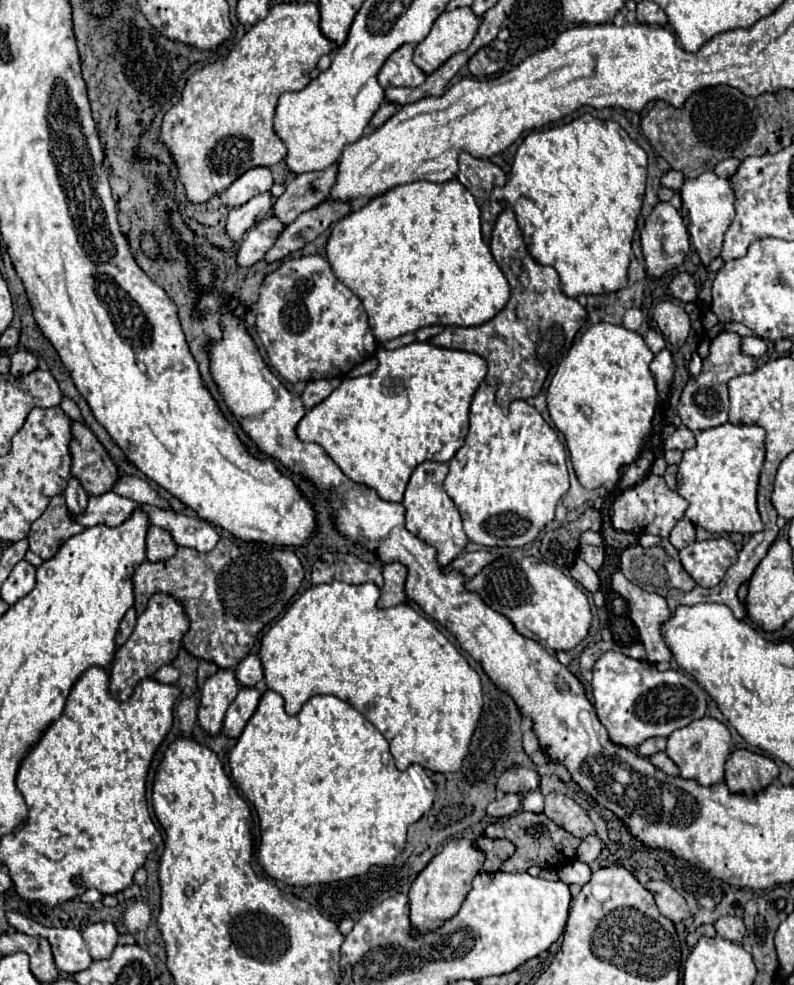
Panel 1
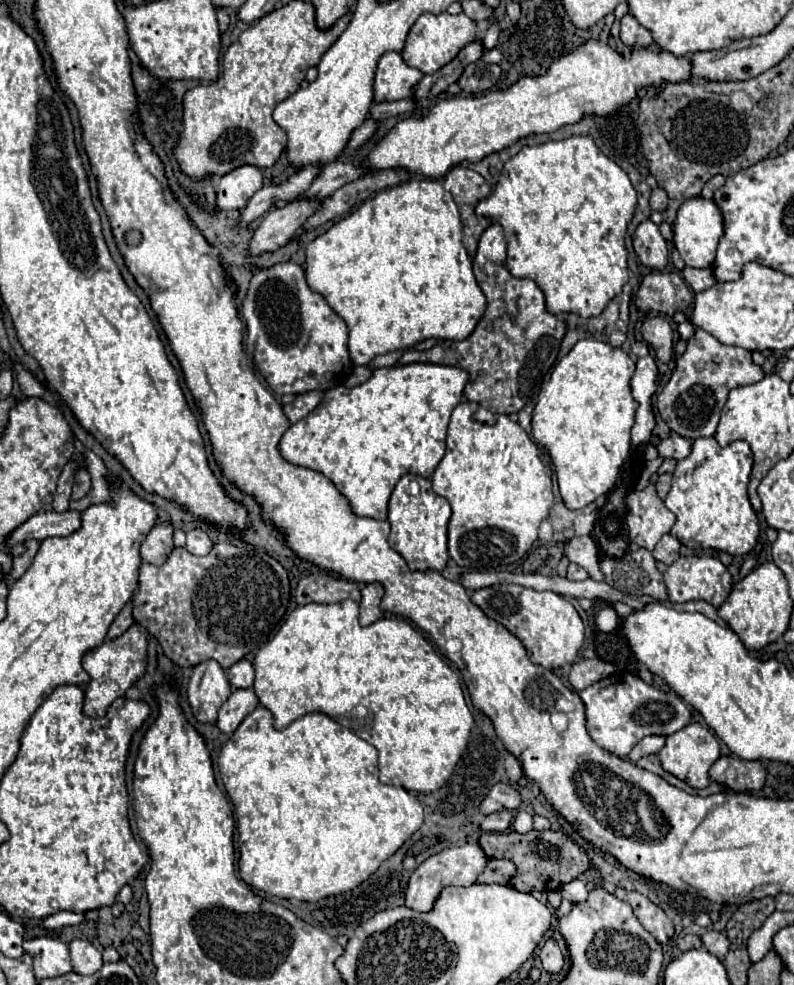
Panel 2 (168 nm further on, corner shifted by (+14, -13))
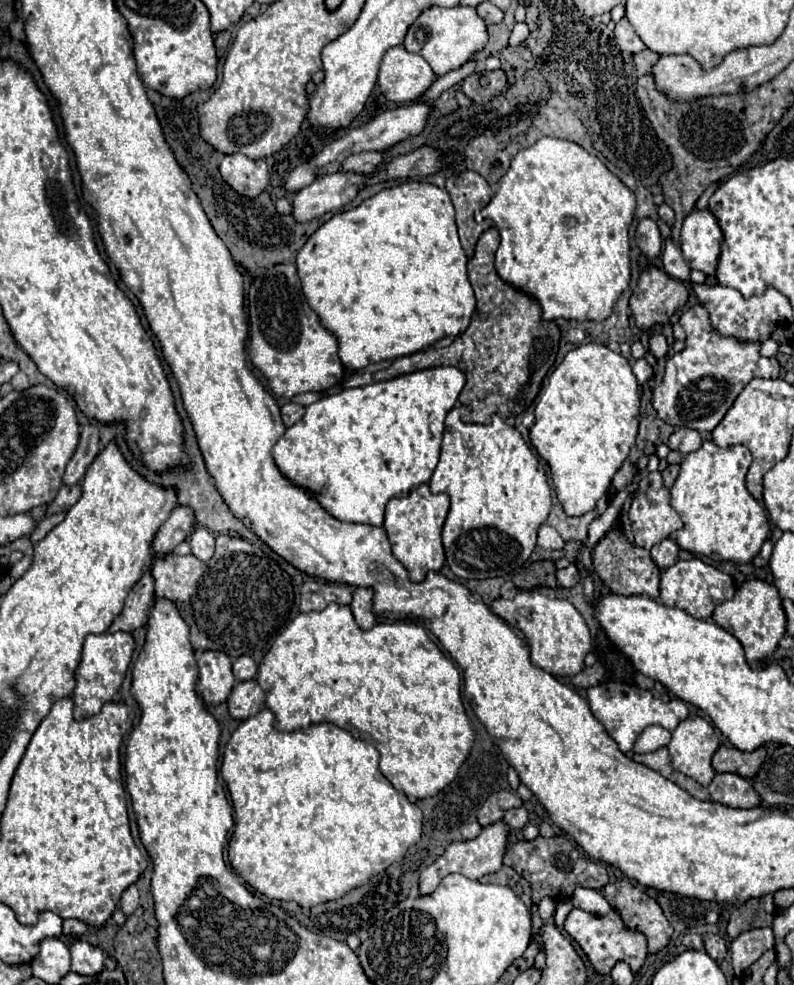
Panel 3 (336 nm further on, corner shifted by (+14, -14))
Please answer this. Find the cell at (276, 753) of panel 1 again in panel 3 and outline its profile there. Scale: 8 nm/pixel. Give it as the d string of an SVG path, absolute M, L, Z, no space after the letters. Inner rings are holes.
M262 709L260 713L256 713L254 717L242 721L238 725L238 729L232 733L226 749L224 749L224 757L222 757L222 779L226 781L226 787L230 791L232 797L232 805L234 805L234 815L236 815L236 829L230 837L228 843L228 859L230 865L234 867L234 871L238 871L238 875L258 893L266 895L268 899L278 899L278 901L296 901L300 907L308 909L312 905L320 905L332 899L340 899L342 895L346 895L350 889L364 885L366 881L370 881L374 875L386 871L394 861L400 861L404 857L404 853L408 851L410 845L420 841L420 833L422 833L422 811L408 801L408 797L404 793L398 793L392 783L380 773L378 769L378 759L380 753L378 749L362 739L354 739L348 731L330 725L330 723L318 723L312 725L308 729L300 729L300 731L292 731L292 733L282 733L274 729L274 713L270 709Z

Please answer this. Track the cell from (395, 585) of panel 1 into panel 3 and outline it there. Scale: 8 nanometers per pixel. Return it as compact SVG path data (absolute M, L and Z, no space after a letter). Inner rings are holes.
M354 589L350 609L354 613L354 619L360 629L372 629L376 625L374 613L372 613L372 589Z

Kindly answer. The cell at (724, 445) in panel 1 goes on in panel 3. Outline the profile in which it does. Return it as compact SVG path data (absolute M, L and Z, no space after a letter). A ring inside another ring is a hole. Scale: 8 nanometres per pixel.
M704 441L698 451L682 459L678 479L670 491L672 507L684 521L684 527L674 533L674 539L684 551L734 563L750 563L760 553L762 543L768 539L770 525L764 507L744 485L750 463L752 453L744 445L722 449L712 441Z

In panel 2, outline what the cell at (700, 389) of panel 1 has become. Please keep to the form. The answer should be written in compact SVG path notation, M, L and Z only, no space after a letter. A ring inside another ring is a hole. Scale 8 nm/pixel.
M696 328L694 338L688 340L686 352L676 360L672 378L658 396L658 412L676 434L688 440L714 436L728 392L738 386L754 384L762 378L762 368L752 362L752 354L748 350L724 346L718 338L712 338L712 334Z

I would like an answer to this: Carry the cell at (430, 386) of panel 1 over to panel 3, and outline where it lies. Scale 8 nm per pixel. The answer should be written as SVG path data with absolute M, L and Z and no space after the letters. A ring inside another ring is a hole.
M432 367L390 381L342 389L340 393L328 395L306 407L304 417L286 429L274 445L274 463L292 485L310 491L338 521L382 525L384 507L392 497L408 495L408 491L430 481L440 457L444 417L456 405L464 383L466 379L460 369Z

